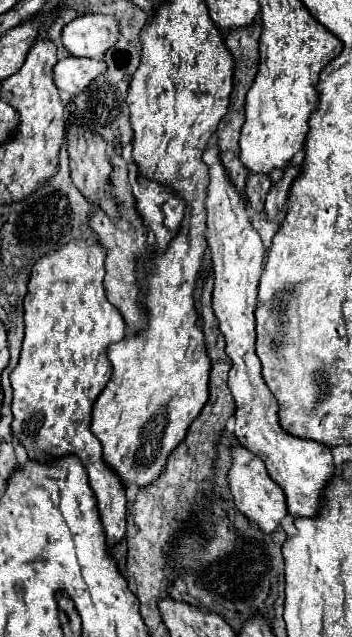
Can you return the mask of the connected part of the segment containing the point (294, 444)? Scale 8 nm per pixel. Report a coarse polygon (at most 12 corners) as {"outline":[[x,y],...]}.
{"outline":[[203,161],[213,313],[233,361],[235,437],[291,517],[313,519],[329,447],[281,429],[255,355],[263,243],[221,167]]}

